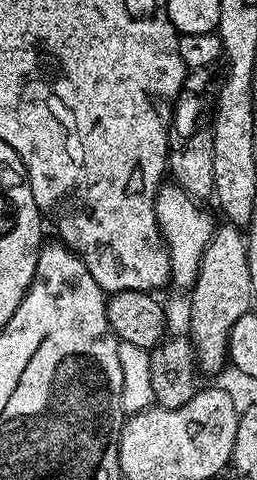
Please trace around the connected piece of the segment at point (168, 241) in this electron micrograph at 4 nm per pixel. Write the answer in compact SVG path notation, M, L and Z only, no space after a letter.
M174 182L162 183L157 192L155 214L161 227L161 237L165 239L165 249L169 252L169 274L172 283L185 290L192 289L199 274L201 256L207 250L215 231L213 216L198 201Z

